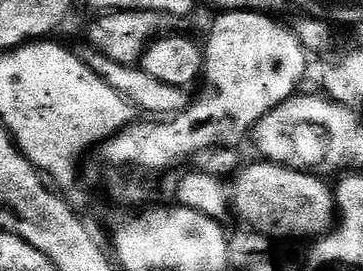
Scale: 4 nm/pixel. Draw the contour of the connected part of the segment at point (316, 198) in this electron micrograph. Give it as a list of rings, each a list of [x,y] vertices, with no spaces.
[[[267,161],[259,162],[249,162],[231,180],[230,194],[235,214],[240,214],[249,228],[277,240],[288,239],[291,235],[323,236],[338,215],[333,188],[327,187],[324,184],[327,182],[319,175],[292,171]]]

